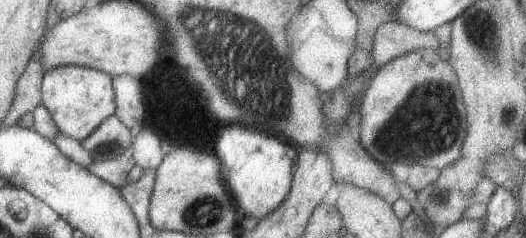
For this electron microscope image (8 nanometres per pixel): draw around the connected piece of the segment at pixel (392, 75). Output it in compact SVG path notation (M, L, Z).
M424 48L414 51L406 52L404 55L391 59L383 66L379 66L374 78L371 79L369 88L361 99L361 105L359 107L359 113L361 114L360 121L360 141L364 149L374 158L378 159L380 163L388 165L390 163L404 164L407 166L423 165L438 168L441 170L443 167L449 166L459 158L461 154L462 144L466 137L467 126L467 109L464 103L461 87L459 86L458 76L456 70L452 67L452 64L447 60L445 61L440 56L439 52L432 48Z

